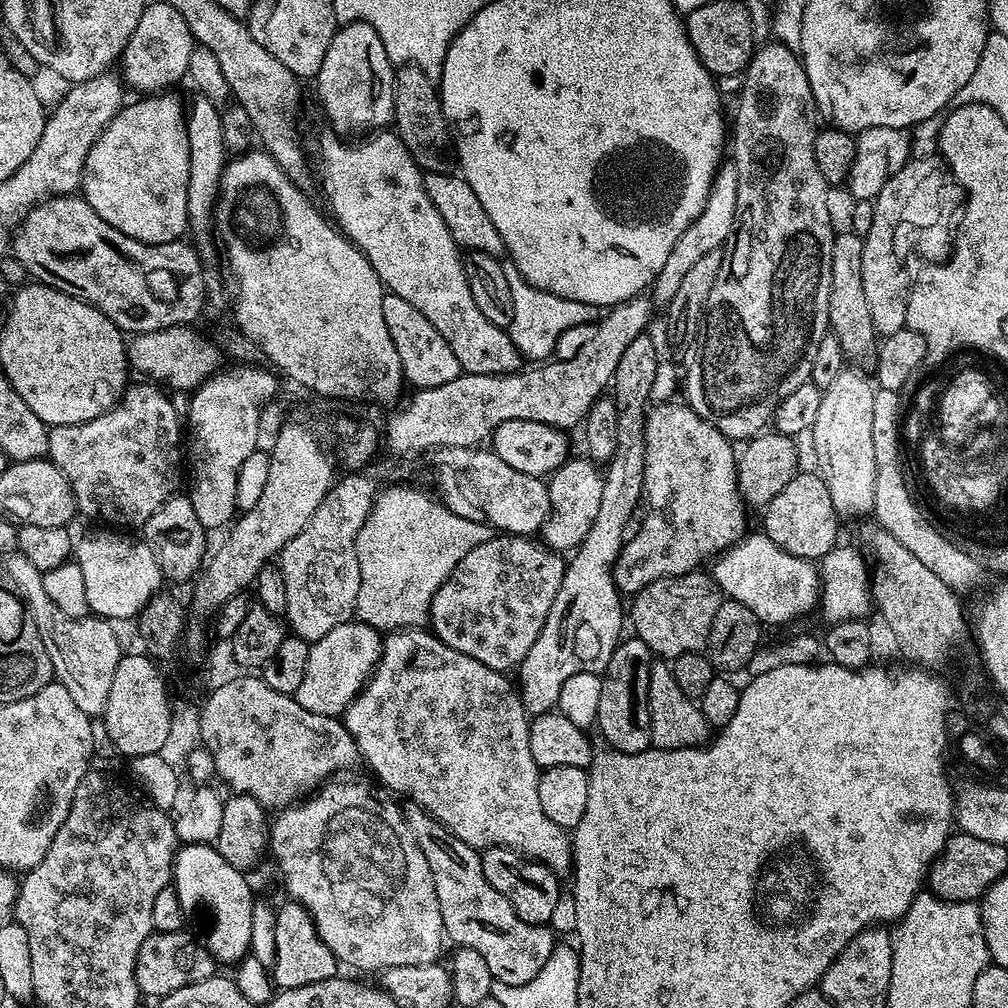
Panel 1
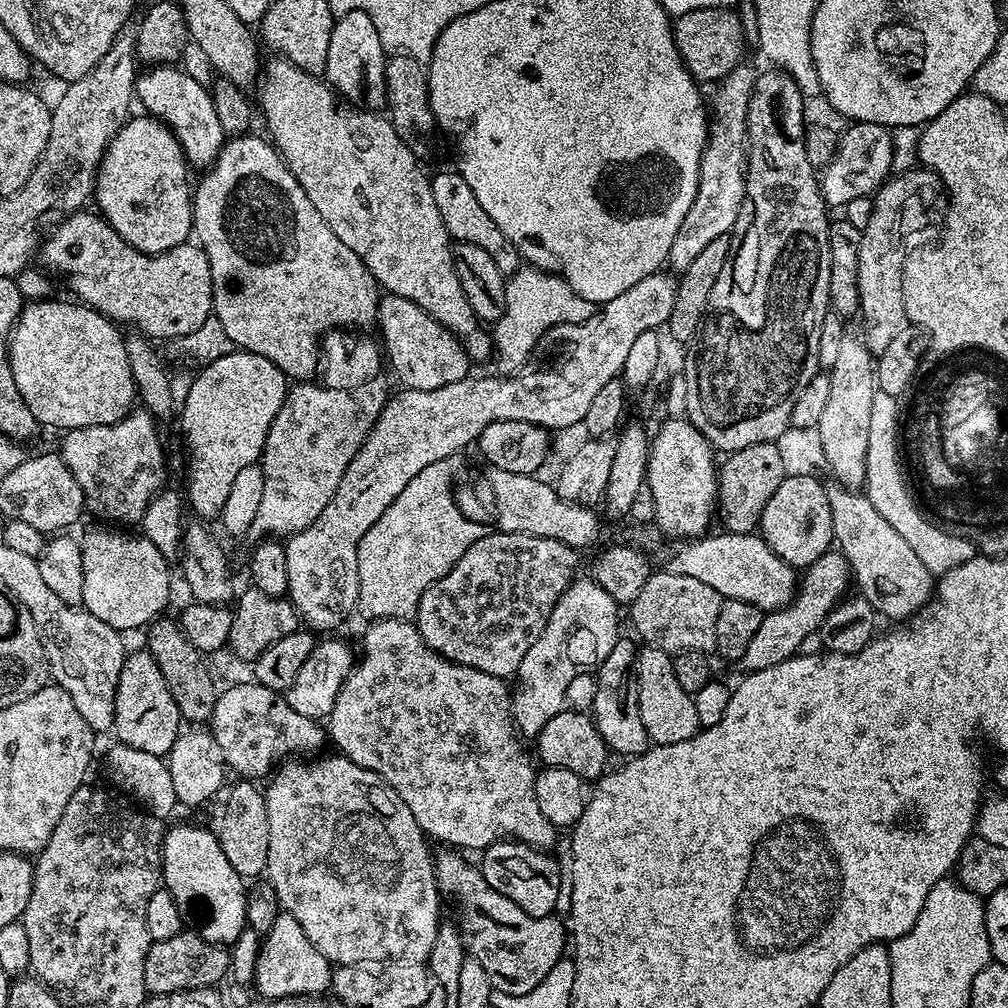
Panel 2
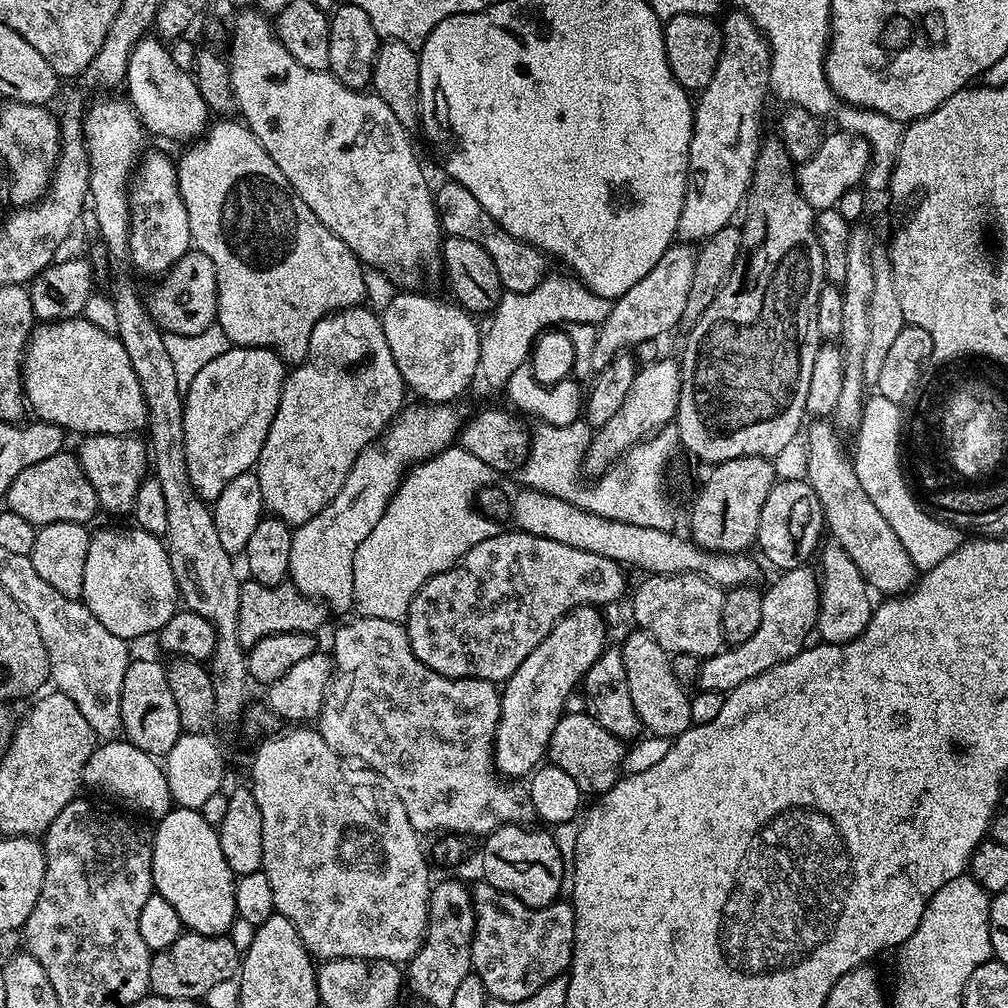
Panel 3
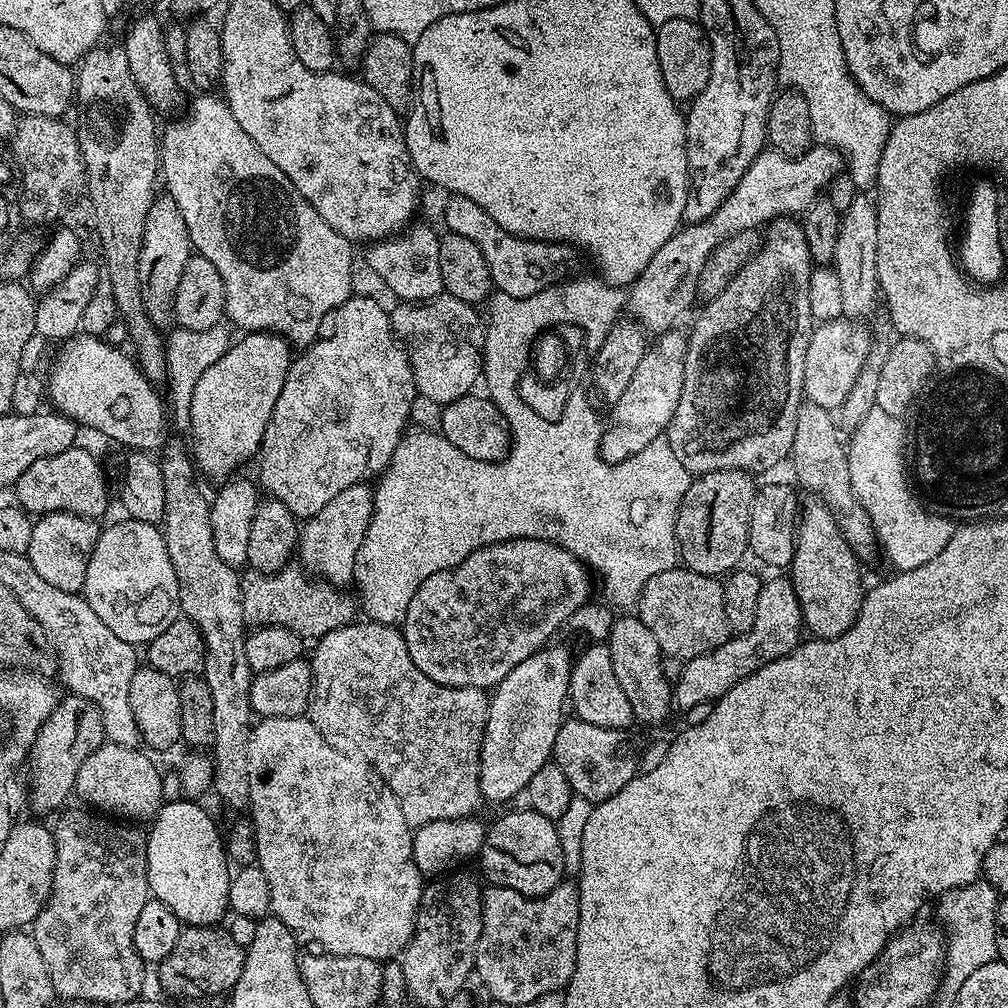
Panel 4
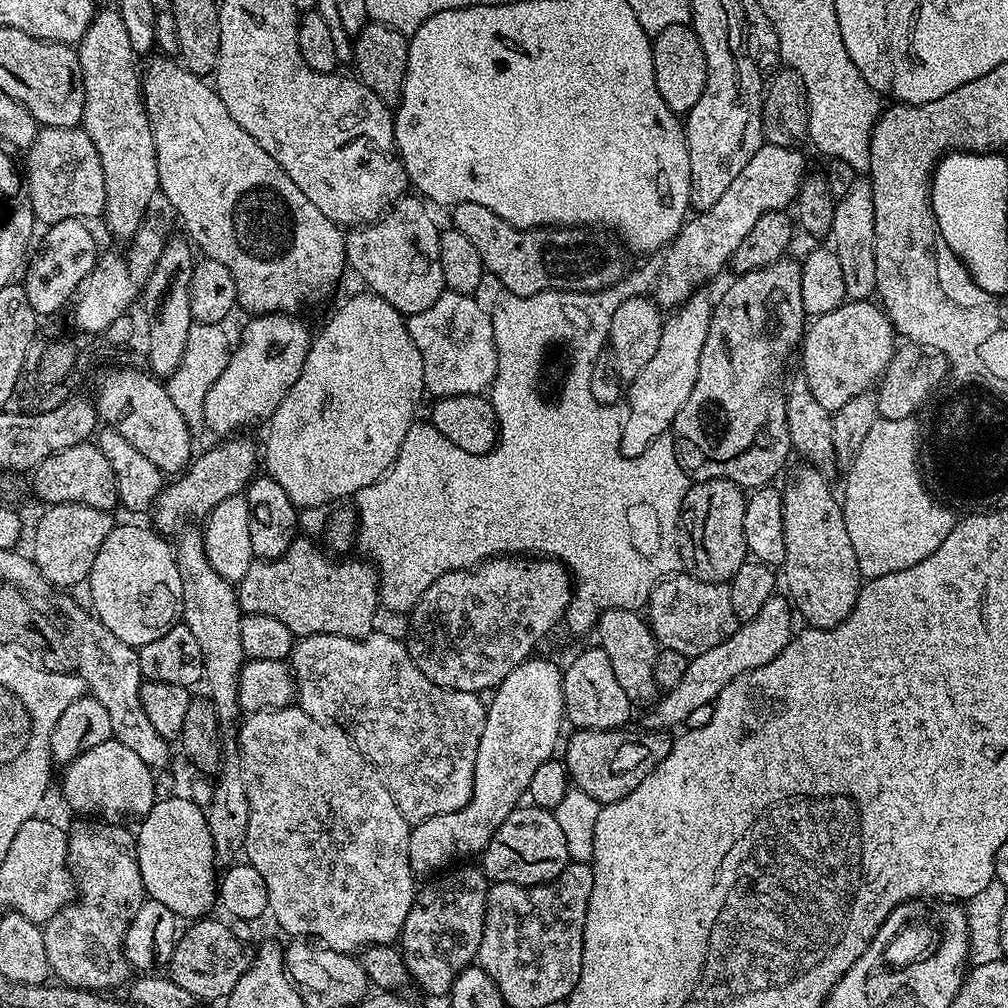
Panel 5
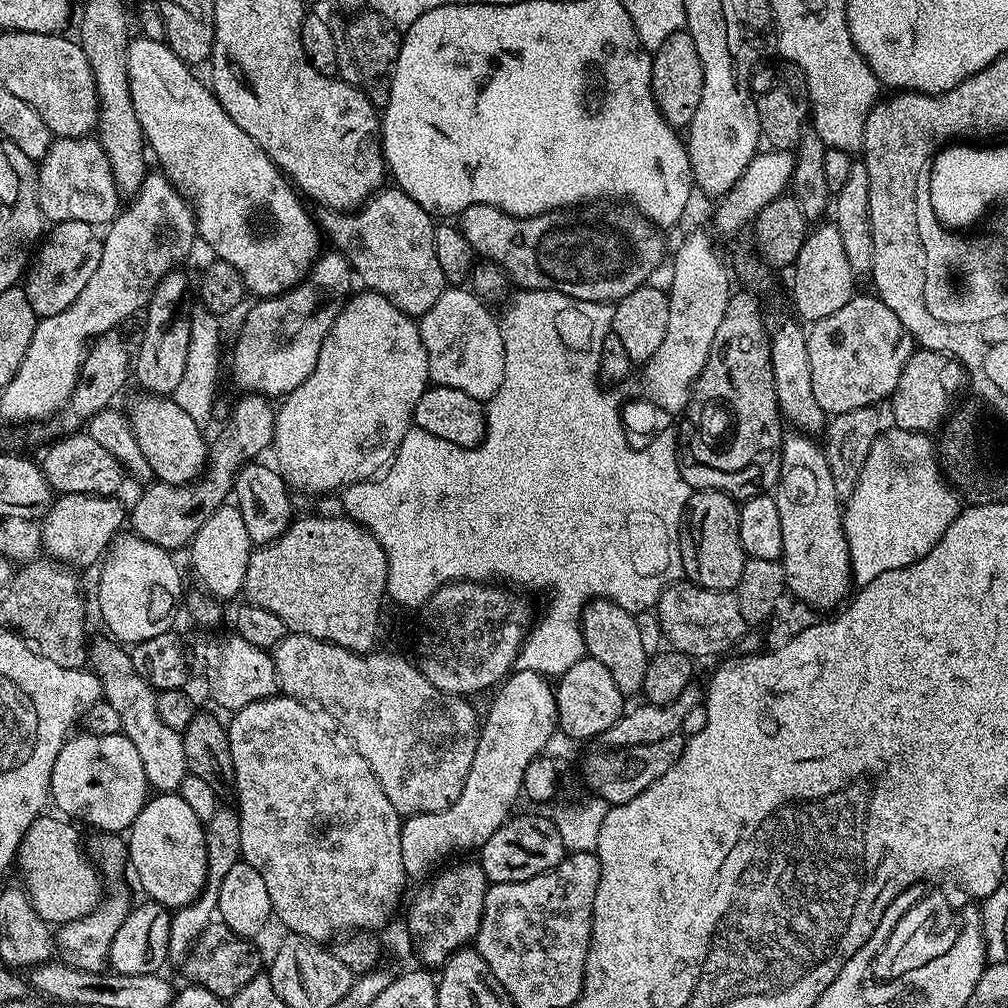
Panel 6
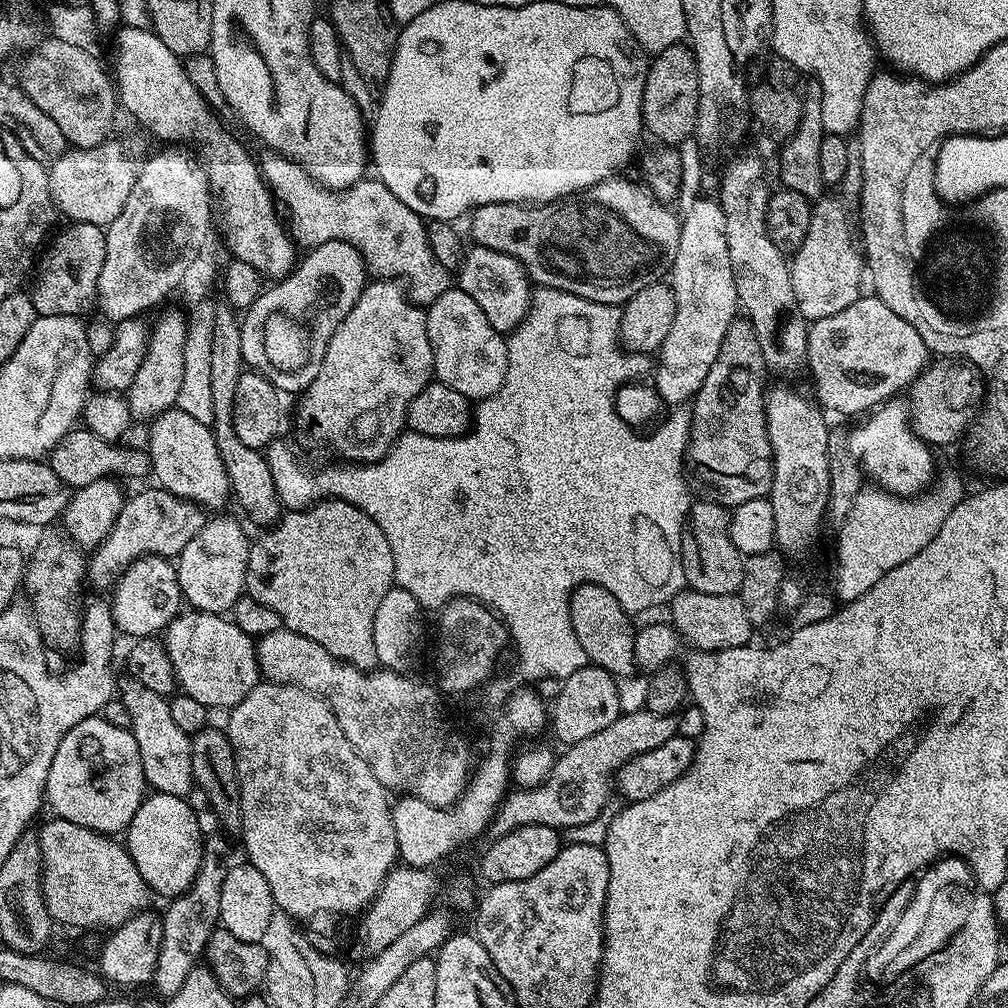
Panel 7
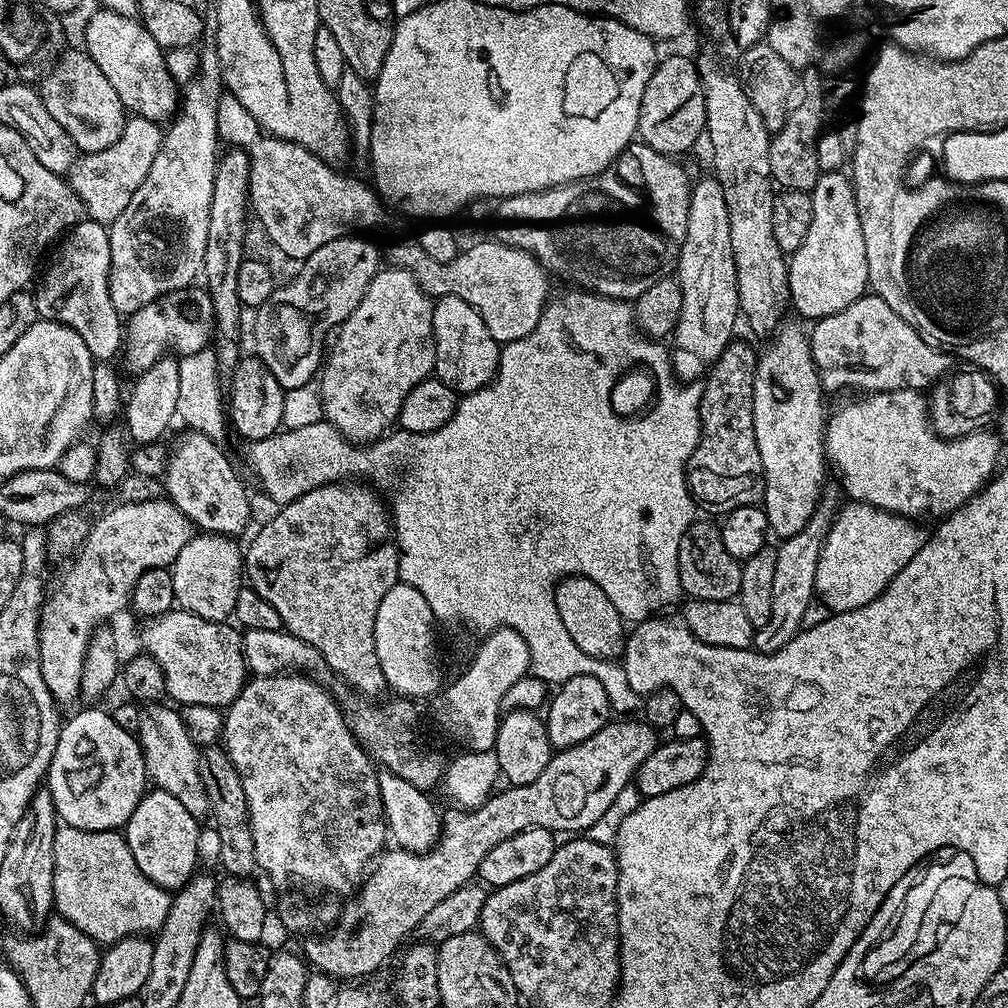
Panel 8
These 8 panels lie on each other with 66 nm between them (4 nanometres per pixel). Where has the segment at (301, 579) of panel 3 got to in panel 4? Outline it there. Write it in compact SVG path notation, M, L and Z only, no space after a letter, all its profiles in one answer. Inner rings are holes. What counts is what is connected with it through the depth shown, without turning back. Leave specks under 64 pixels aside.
M367 483L352 484L342 494L322 506L318 514L307 517L299 529L298 560L311 575L337 586L353 583L354 562L358 558L358 546L366 538L366 530L372 517L374 495Z

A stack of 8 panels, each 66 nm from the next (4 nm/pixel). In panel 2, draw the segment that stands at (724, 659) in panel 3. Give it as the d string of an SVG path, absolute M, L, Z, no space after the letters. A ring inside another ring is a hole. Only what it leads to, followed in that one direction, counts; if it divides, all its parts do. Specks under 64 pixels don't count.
M829 550L822 554L822 558L803 569L796 595L791 602L784 608L775 608L764 615L762 626L758 626L758 634L754 634L750 646L746 646L746 654L738 661L739 667L744 667L745 673L757 672L770 666L778 666L778 662L786 662L791 656L797 655L806 634L819 632L824 619L849 595L848 584L850 588L850 569L841 552Z

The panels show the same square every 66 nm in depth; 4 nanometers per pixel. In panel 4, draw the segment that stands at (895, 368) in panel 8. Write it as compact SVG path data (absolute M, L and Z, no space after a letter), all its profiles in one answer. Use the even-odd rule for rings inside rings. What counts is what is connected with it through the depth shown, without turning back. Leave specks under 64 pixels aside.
M841 318L817 323L812 329L812 347L806 354L806 374L804 375L804 393L811 404L822 406L828 411L839 410L846 402L846 394L858 376L872 349L874 339L867 323L856 318Z

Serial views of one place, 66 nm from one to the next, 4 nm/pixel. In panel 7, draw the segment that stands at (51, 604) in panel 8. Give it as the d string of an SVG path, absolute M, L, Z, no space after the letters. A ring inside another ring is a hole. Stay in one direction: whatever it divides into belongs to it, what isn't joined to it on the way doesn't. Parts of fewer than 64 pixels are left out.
M151 487L125 499L124 509L118 514L114 526L91 553L86 572L94 587L111 589L120 575L143 556L179 556L186 542L190 542L190 538L194 538L194 534L198 534L206 523L206 512L201 505L178 498L165 488Z

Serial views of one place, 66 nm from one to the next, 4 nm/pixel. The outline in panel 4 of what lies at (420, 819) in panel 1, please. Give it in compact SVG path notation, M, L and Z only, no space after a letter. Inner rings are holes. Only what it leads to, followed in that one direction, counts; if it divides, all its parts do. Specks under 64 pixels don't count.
M561 882L544 896L523 896L518 890L488 886L483 889L481 906L481 940L477 946L475 975L480 975L484 988L500 1004L527 1006L551 992L559 992L574 974L578 950L580 890L575 883Z

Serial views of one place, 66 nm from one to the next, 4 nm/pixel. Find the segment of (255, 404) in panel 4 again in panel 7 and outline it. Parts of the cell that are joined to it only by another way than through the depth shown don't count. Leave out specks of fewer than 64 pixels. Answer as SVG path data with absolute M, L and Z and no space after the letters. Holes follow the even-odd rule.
M327 240L325 244L311 249L308 256L299 261L296 267L283 277L273 288L265 287L260 297L243 313L240 320L242 334L242 358L251 371L260 372L281 393L303 393L318 378L318 370L322 370L322 362L326 354L326 346L330 346L330 338L334 330L354 310L358 298L364 292L365 284L369 283L370 273L364 265L362 254L354 250L346 242Z

